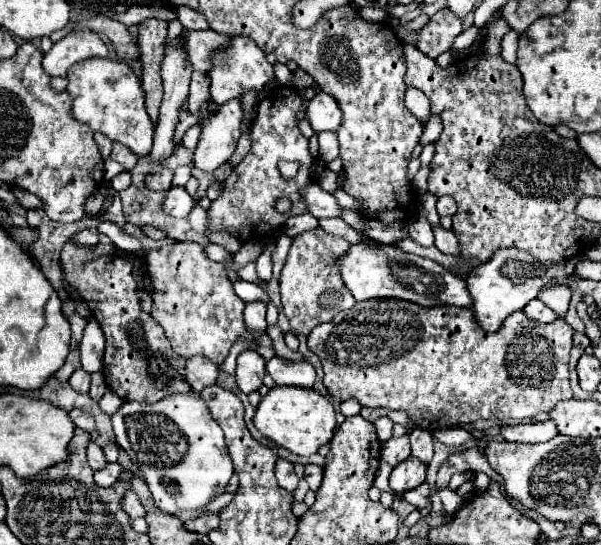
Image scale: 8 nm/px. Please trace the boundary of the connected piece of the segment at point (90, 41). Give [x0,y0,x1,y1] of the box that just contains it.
[43,31,107,77]

